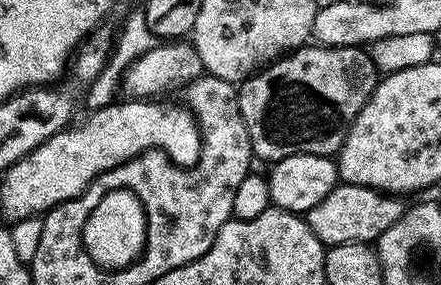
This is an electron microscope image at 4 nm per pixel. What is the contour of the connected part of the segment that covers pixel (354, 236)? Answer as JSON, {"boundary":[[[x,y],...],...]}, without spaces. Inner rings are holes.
{"boundary":[[[339,182],[337,187],[310,211],[305,212],[306,224],[316,233],[316,237],[327,248],[345,243],[373,244],[384,232],[405,213],[408,203],[405,198],[393,193],[377,191],[371,187],[361,187]]]}

